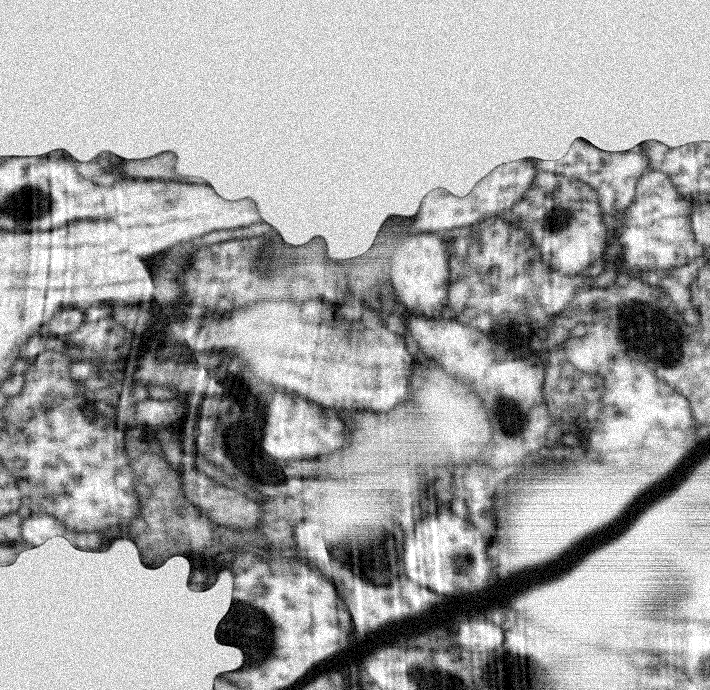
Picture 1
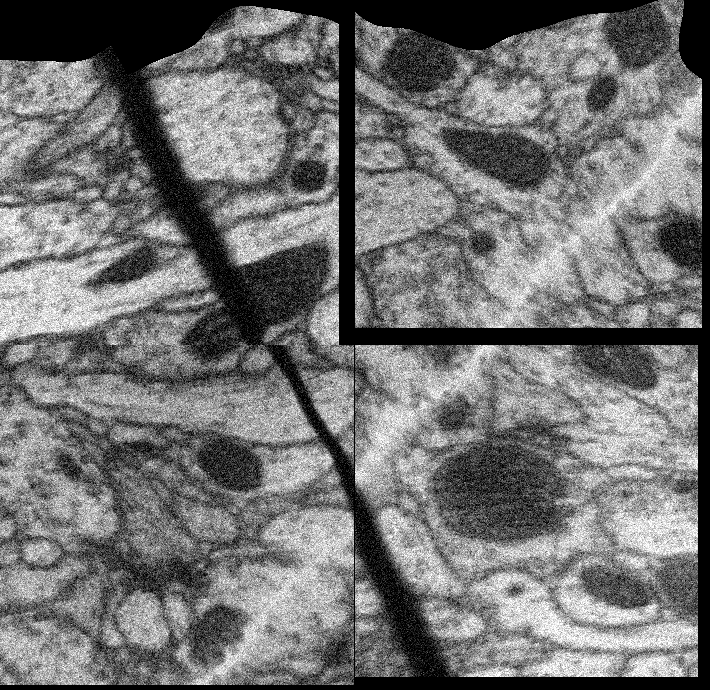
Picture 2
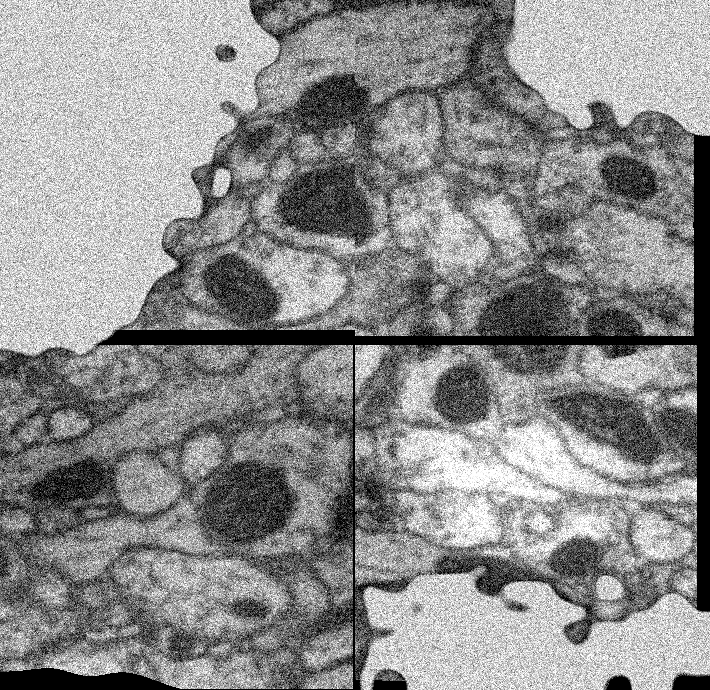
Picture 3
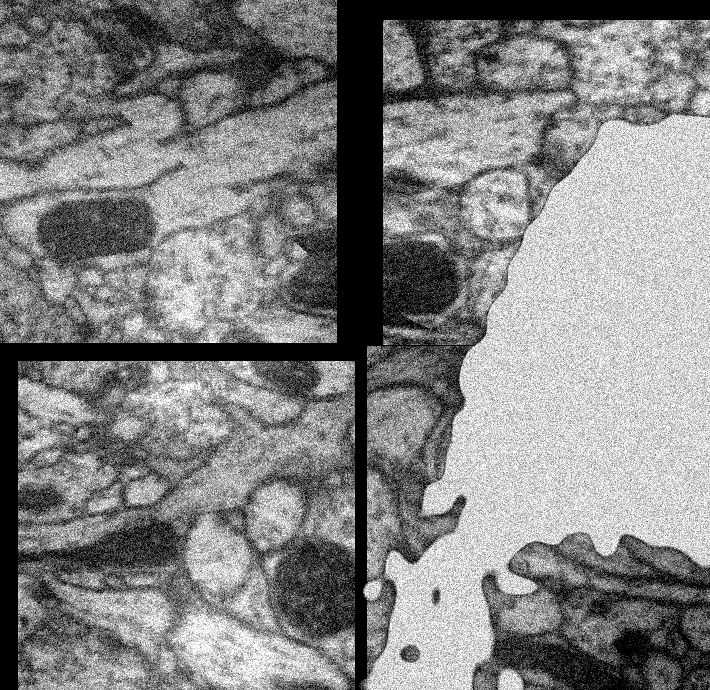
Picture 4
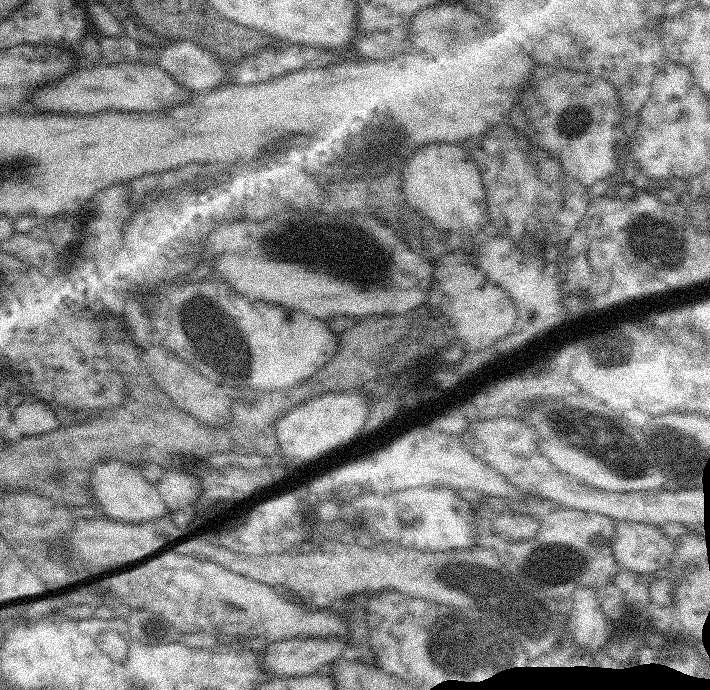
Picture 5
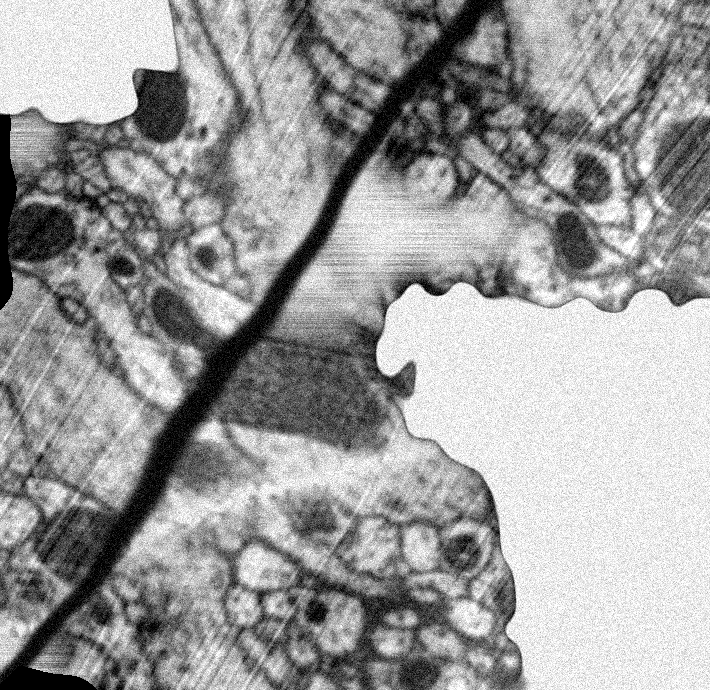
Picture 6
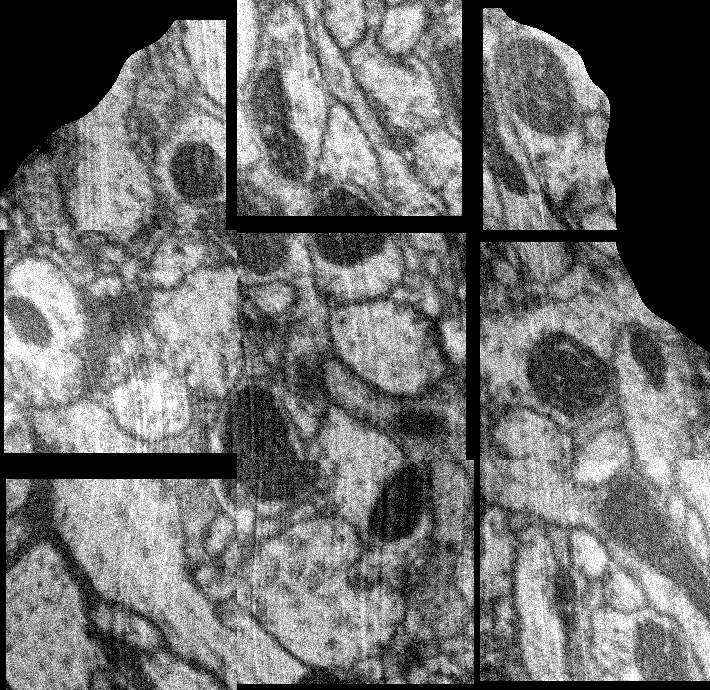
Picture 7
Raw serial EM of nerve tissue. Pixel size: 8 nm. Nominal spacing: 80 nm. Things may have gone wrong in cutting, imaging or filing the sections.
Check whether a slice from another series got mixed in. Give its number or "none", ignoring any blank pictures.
6

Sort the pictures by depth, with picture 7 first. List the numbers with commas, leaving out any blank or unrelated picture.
7, 4, 3, 5, 1, 2

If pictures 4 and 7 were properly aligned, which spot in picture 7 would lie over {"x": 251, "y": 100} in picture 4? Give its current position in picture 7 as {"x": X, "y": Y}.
{"x": 154, "y": 645}

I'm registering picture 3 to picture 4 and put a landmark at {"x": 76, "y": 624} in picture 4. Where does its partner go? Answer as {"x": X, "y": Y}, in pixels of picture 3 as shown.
{"x": 25, "y": 570}

